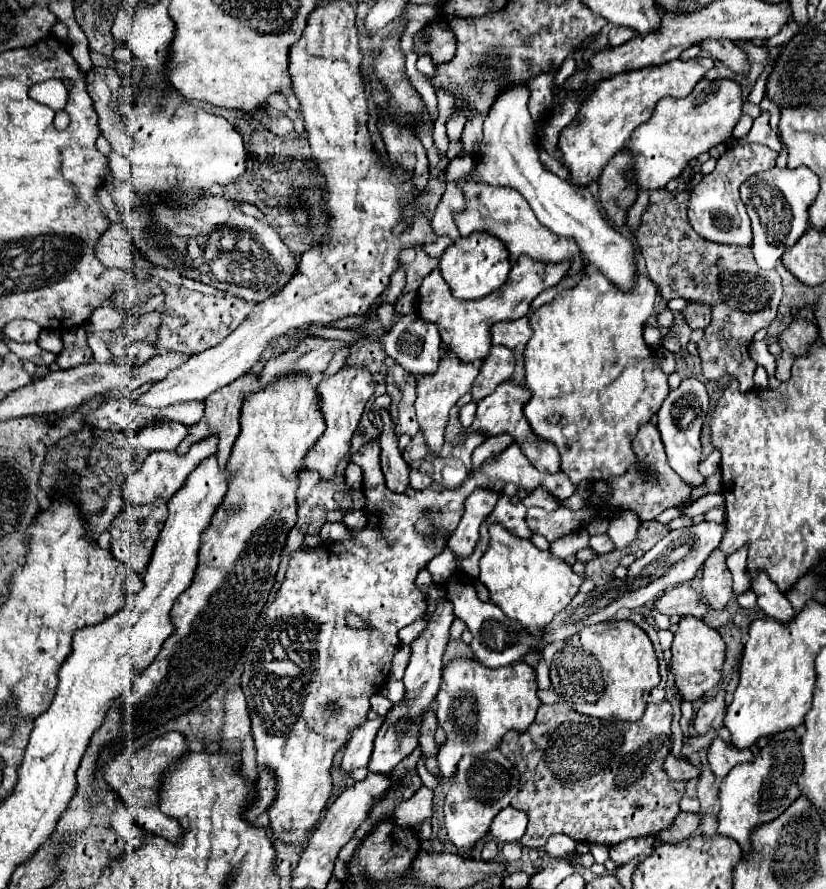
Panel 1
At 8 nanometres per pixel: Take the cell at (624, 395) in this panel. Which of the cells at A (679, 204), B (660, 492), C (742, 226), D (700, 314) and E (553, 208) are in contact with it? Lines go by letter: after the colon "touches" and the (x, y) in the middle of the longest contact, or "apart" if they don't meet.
A: touches (653, 282)
B: touches (633, 452)
C: apart
D: apart
E: touches (613, 283)

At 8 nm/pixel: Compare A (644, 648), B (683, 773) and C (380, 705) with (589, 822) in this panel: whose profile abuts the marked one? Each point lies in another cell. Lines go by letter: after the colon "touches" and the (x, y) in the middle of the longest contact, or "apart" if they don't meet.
A: touches (601, 718)
B: touches (667, 773)
C: apart

